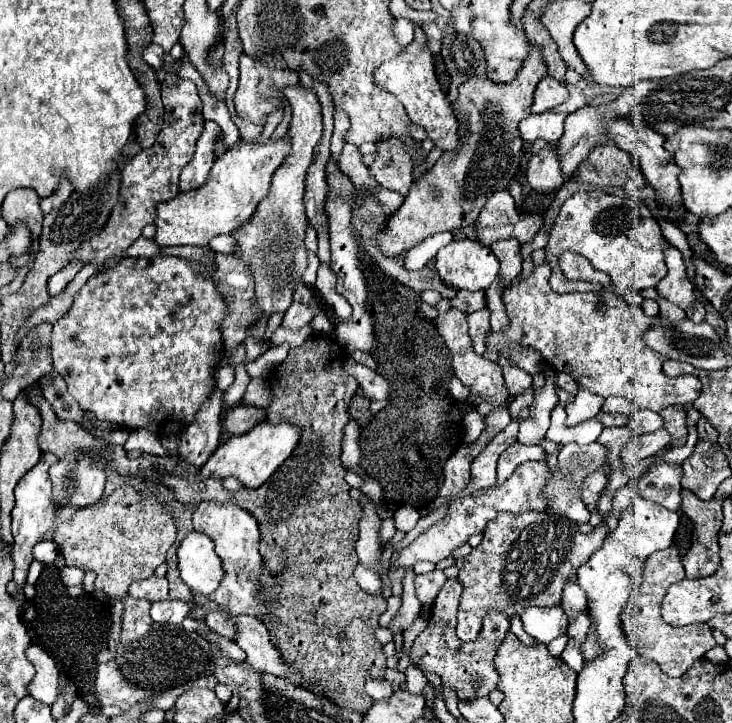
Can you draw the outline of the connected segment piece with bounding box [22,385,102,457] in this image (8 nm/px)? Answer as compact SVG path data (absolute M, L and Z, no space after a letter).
M30 385L22 391L34 407L38 407L42 415L42 433L40 433L40 449L44 453L54 453L58 457L66 455L68 451L78 449L88 449L92 447L94 451L100 451L102 445L88 433L84 431L78 423L74 421L62 421L56 417L56 411L52 405L44 399L40 389L36 385Z

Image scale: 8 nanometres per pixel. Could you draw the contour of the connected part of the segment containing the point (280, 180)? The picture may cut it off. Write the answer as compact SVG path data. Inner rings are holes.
M304 85L286 87L284 97L292 109L290 121L290 139L292 139L292 153L284 161L284 165L272 177L272 187L268 197L258 205L254 219L242 225L232 237L238 239L236 255L250 265L254 281L256 281L256 305L262 311L262 317L268 319L274 313L286 313L292 303L294 285L300 281L302 271L306 269L306 247L304 247L304 233L306 233L306 213L304 213L304 179L306 171L312 163L314 149L322 139L322 111L320 101L312 95L312 89Z

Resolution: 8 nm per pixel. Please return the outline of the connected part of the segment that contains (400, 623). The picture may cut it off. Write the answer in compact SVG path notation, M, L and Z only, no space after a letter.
M406 569L404 579L402 579L402 587L404 587L402 607L400 607L400 615L398 615L398 617L392 621L392 625L390 625L392 633L408 629L408 627L414 623L414 619L420 615L422 605L420 605L420 601L416 599L416 593L414 593L414 577L416 577L416 573L414 573L412 569Z

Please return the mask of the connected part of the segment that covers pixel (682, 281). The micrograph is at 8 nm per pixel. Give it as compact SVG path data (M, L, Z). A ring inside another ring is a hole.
M668 245L664 249L664 257L666 257L666 265L668 265L668 275L656 285L656 291L662 297L666 297L670 303L682 307L694 323L700 323L704 319L706 309L700 303L696 303L696 299L694 299L694 287L688 281L682 253L674 245Z

